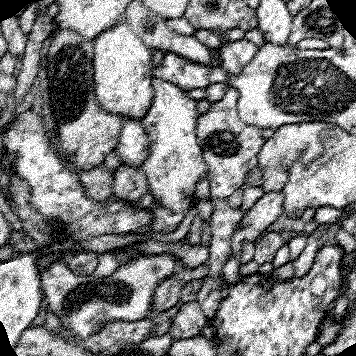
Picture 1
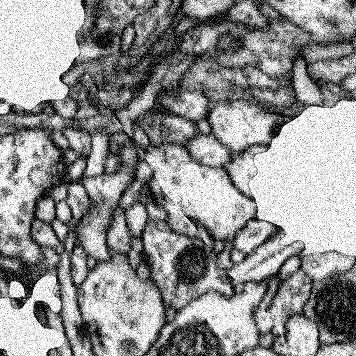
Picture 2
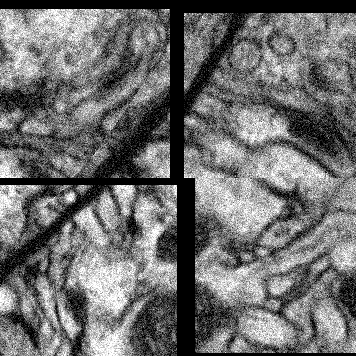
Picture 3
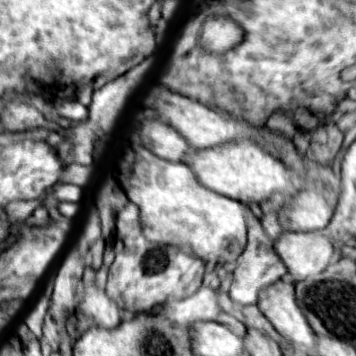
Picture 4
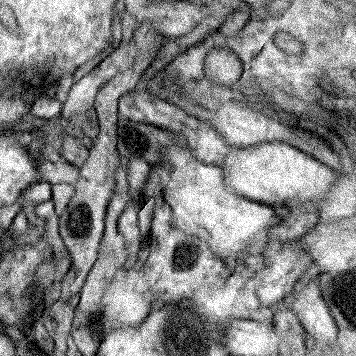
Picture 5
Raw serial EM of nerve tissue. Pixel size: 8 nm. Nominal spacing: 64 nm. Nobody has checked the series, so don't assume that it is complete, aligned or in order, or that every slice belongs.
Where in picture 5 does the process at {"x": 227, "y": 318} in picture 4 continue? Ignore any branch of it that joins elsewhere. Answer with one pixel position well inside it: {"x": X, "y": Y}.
{"x": 263, "y": 315}

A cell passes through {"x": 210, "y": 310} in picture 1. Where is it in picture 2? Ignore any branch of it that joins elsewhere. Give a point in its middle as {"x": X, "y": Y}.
{"x": 80, "y": 142}

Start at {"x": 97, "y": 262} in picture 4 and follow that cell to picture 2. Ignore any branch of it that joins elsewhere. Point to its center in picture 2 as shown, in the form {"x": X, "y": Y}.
{"x": 119, "y": 238}

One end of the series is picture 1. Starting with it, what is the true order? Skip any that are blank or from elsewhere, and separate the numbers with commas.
1, 2, 3, 5, 4

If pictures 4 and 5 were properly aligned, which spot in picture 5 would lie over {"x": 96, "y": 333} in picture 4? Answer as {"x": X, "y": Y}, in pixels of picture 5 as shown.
{"x": 120, "y": 331}

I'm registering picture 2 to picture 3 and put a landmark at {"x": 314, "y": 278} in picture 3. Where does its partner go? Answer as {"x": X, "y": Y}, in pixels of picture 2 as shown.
{"x": 284, "y": 283}

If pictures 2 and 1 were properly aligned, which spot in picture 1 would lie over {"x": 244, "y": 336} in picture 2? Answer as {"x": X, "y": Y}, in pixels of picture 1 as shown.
{"x": 261, "y": 58}

